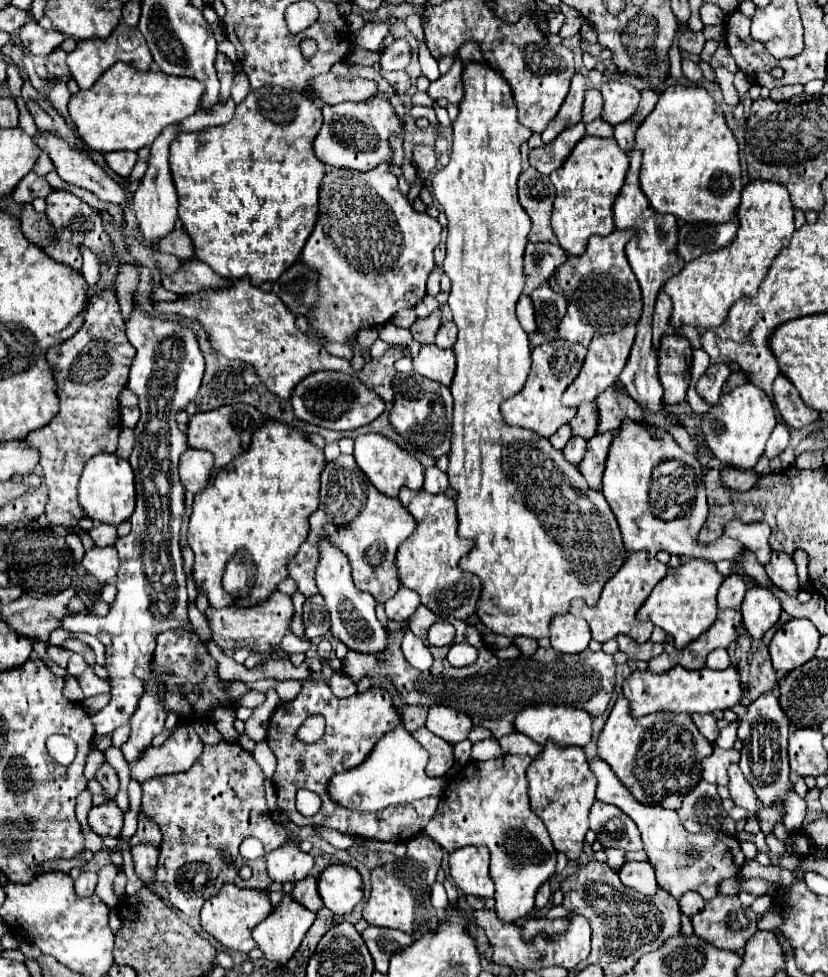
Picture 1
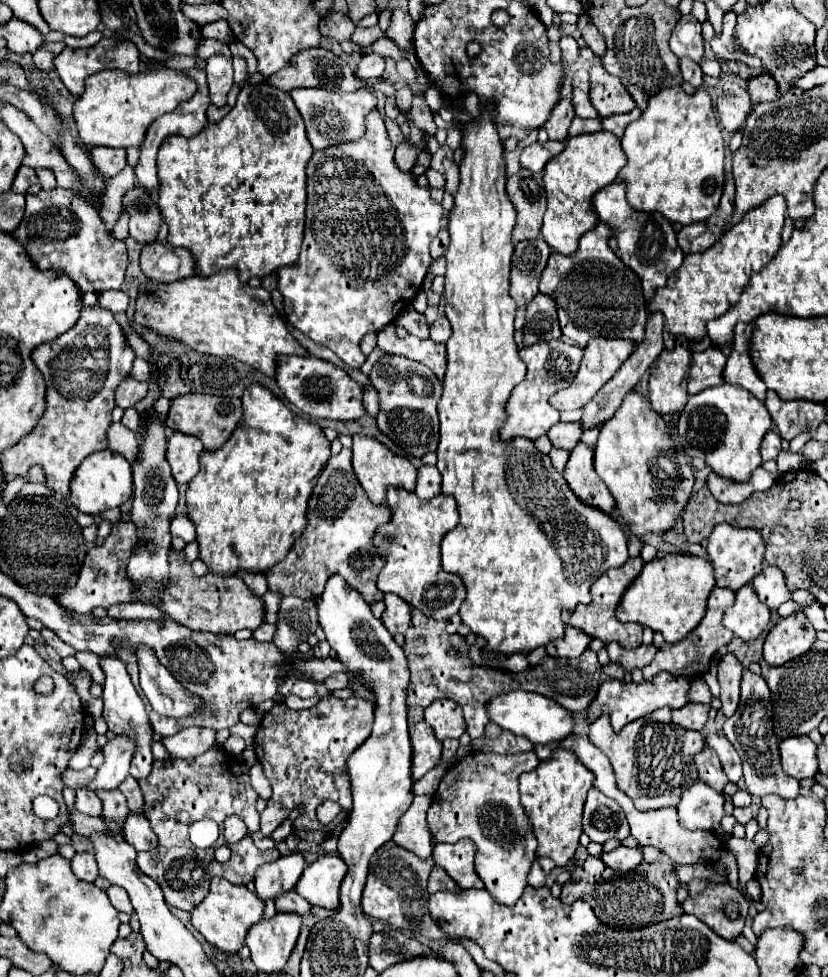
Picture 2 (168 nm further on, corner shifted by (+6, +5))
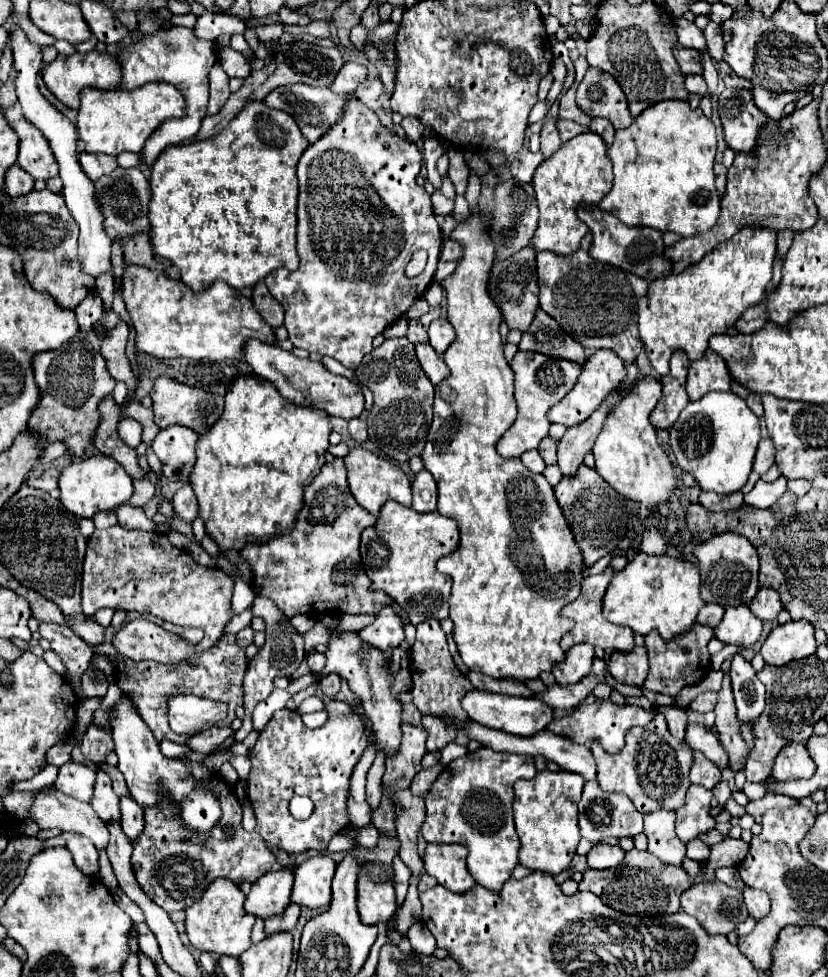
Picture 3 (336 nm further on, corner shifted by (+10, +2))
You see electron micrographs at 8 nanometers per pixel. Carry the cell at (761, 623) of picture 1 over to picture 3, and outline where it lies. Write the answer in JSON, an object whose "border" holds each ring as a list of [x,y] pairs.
{"border":[[[730,606],[714,632],[716,638],[726,644],[752,646],[762,634],[762,622],[748,610],[748,606]]]}

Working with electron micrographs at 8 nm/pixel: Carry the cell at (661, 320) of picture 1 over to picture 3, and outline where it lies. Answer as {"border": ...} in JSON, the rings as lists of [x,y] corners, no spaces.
{"border":[[[614,390],[598,406],[598,410],[594,410],[594,414],[590,414],[590,418],[580,422],[580,426],[572,426],[566,430],[566,434],[562,436],[562,440],[558,444],[558,466],[564,476],[576,474],[584,456],[592,450],[600,430],[604,428],[606,416],[612,412],[612,408],[616,406],[618,400],[620,400],[620,394]]]}

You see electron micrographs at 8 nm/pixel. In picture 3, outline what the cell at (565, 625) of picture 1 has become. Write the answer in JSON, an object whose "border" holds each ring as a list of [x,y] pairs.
{"border":[[[588,644],[572,646],[566,652],[564,662],[560,662],[560,666],[556,666],[556,670],[552,670],[556,682],[558,684],[576,684],[580,678],[584,678],[590,672],[592,658],[594,658],[592,646],[588,646]]]}

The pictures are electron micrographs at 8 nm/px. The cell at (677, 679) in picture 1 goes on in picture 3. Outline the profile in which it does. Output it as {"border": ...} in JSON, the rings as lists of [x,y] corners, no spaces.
{"border":[[[592,700],[592,702],[584,702],[578,708],[570,712],[566,712],[560,720],[552,720],[548,724],[548,730],[554,734],[562,734],[572,738],[578,744],[590,744],[594,740],[598,740],[606,752],[616,754],[618,750],[622,750],[624,746],[624,734],[628,728],[632,726],[644,726],[648,724],[654,716],[658,714],[658,706],[652,704],[650,710],[646,710],[644,706],[634,706],[634,704],[624,704],[624,706],[616,706],[610,700]]]}

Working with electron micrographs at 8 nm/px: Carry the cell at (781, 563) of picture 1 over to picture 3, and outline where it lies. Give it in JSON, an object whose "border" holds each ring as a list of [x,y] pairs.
{"border":[[[760,588],[756,598],[750,604],[750,610],[760,620],[776,620],[778,612],[782,610],[782,602],[778,598],[778,592],[772,588]]]}

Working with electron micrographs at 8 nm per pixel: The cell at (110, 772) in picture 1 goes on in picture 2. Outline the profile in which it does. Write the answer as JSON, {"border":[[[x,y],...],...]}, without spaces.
{"border":[[[118,789],[116,791],[96,791],[96,795],[102,801],[102,817],[106,821],[114,821],[122,825],[130,813],[130,809],[126,807],[126,797]]]}

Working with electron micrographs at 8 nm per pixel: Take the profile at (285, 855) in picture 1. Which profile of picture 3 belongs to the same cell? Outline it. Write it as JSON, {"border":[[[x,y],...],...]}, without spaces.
{"border":[[[292,868],[270,870],[252,884],[250,894],[246,896],[244,910],[260,918],[280,914],[290,904],[292,884],[294,884]]]}

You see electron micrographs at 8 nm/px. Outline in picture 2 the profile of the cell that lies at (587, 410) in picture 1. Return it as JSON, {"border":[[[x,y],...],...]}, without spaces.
{"border":[[[556,423],[550,431],[548,437],[552,441],[554,447],[558,449],[566,449],[572,451],[574,445],[580,441],[582,431],[580,431],[580,423]]]}

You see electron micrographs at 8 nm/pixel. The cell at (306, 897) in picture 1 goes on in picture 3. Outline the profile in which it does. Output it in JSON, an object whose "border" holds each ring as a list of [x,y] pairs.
{"border":[[[288,904],[284,914],[276,914],[272,918],[266,918],[266,934],[274,934],[274,932],[282,932],[282,930],[292,930],[296,926],[300,918],[300,906],[296,904]]]}

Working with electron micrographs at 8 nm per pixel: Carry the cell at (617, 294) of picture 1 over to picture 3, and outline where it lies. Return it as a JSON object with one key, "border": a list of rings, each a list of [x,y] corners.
{"border":[[[588,232],[580,248],[570,256],[558,256],[552,252],[536,252],[540,308],[548,312],[566,334],[572,334],[584,348],[610,348],[626,362],[636,360],[642,350],[638,336],[636,302],[646,294],[648,282],[640,276],[632,276],[616,266],[596,262],[590,256],[592,234]]]}

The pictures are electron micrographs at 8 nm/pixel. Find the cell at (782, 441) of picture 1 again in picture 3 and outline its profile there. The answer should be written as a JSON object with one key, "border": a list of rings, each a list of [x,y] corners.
{"border":[[[762,438],[760,444],[758,444],[758,452],[756,452],[756,460],[754,460],[754,470],[762,476],[774,462],[776,462],[776,448],[772,446],[770,438]]]}

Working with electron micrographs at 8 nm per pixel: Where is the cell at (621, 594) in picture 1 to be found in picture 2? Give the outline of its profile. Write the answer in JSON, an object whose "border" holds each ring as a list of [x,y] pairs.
{"border":[[[634,557],[634,559],[628,559],[624,565],[620,567],[612,567],[608,569],[604,575],[600,575],[594,585],[590,587],[590,595],[592,595],[592,603],[590,605],[580,605],[576,607],[574,615],[564,615],[564,625],[570,625],[570,627],[578,627],[580,631],[588,633],[590,637],[594,639],[600,639],[604,643],[610,643],[610,641],[616,641],[620,643],[624,649],[636,649],[642,645],[642,627],[638,623],[622,623],[616,619],[616,607],[618,607],[618,601],[622,599],[622,591],[626,591],[628,583],[632,583],[632,579],[642,571],[642,559],[640,557]]]}

